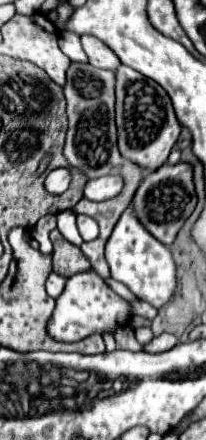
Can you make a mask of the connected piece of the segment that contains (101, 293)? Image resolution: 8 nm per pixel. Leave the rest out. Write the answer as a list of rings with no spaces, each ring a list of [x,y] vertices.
[[[93,270],[83,272],[79,276],[67,278],[67,286],[63,294],[57,298],[55,310],[47,322],[47,334],[57,342],[79,342],[89,334],[105,334],[127,326],[131,322],[131,304],[117,296],[103,278],[99,278]]]

